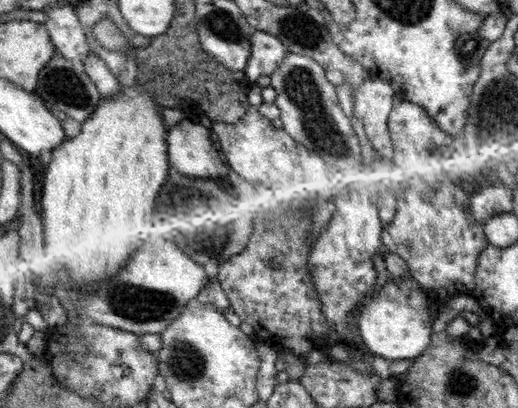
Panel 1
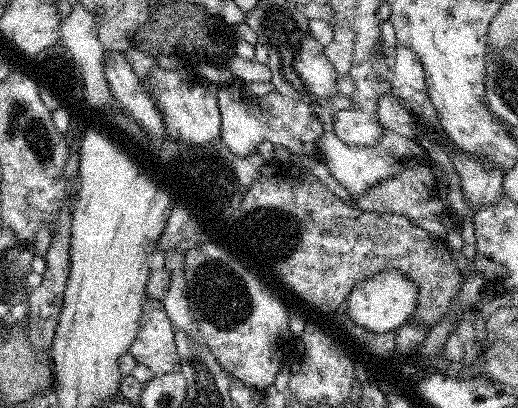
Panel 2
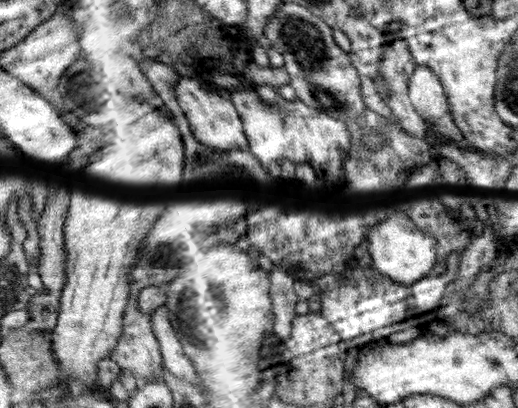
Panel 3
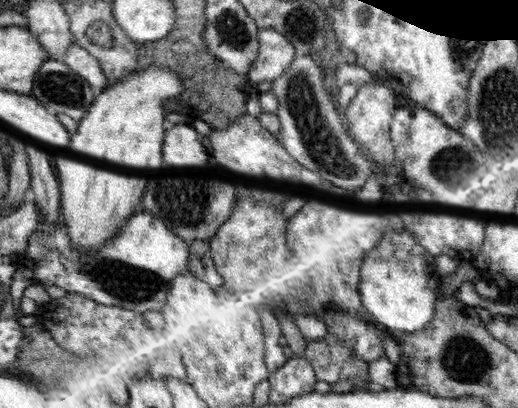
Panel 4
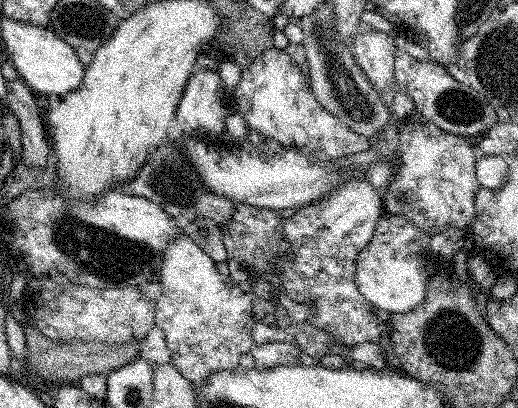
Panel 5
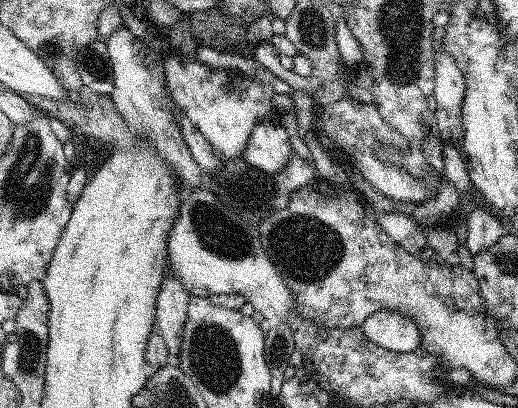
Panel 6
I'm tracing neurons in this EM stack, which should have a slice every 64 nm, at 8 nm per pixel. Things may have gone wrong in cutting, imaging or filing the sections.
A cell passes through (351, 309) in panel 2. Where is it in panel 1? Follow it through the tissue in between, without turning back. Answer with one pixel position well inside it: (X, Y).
(396, 324)

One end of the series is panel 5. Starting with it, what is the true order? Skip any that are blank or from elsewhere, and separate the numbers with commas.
5, 4, 1, 3, 2, 6

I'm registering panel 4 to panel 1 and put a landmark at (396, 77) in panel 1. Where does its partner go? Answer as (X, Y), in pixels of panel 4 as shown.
(394, 77)

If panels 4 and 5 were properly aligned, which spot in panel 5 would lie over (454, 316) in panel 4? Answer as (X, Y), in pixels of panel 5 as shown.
(441, 296)

